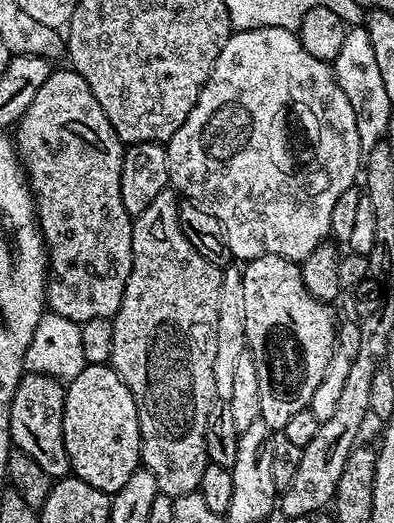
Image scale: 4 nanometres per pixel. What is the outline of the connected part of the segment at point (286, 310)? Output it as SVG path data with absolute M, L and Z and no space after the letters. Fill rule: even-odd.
M264 254L258 258L253 258L250 262L244 263L241 271L241 279L243 280L243 316L245 317L245 345L248 353L254 357L255 372L259 380L259 397L261 408L260 419L266 423L270 431L284 431L287 420L291 420L291 416L295 416L295 412L306 409L308 407L311 396L315 396L315 388L319 388L319 380L323 380L323 372L327 372L327 364L332 360L337 347L337 329L338 319L333 319L333 314L328 305L319 300L315 300L315 296L311 296L311 292L307 292L307 288L303 284L303 276L301 275L301 267L298 263L287 260L283 256L275 256L274 254ZM275 324L285 324L289 328L295 328L297 338L303 346L305 352L305 362L307 362L307 378L305 384L301 386L299 394L291 394L287 390L287 384L279 376L279 362L272 362L267 356L265 350L269 350L267 340L265 338L275 338L273 332L277 332Z

